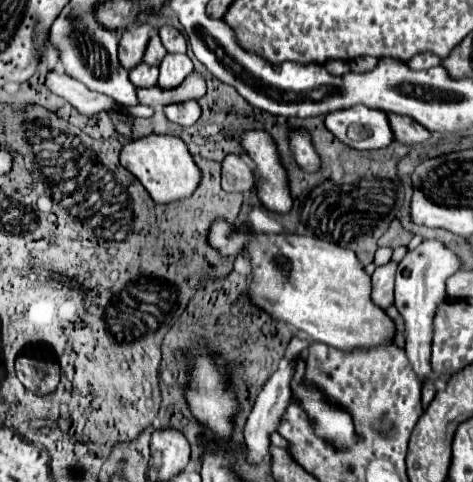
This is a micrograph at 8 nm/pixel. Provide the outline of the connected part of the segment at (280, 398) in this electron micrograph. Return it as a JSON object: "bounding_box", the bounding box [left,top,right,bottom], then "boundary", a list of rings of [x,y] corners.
{"bounding_box":[243,362,295,466],"boundary":[[[287,362],[287,364],[281,364],[279,370],[265,382],[263,390],[259,392],[257,400],[255,400],[255,406],[247,418],[247,424],[245,424],[245,430],[243,430],[243,436],[245,436],[245,456],[247,456],[247,462],[253,464],[253,466],[259,466],[265,456],[267,456],[267,448],[269,448],[269,432],[275,432],[277,426],[279,426],[279,420],[283,416],[283,410],[287,408],[289,404],[289,398],[291,398],[291,376],[295,372],[295,362]]]}

